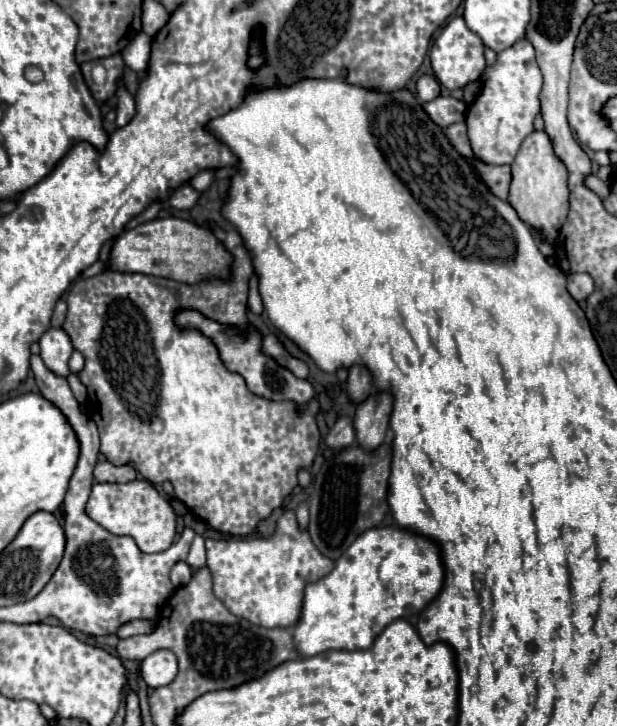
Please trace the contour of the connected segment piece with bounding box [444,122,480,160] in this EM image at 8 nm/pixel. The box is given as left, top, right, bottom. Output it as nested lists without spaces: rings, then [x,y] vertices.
[[[456,122],[456,124],[448,126],[444,132],[446,132],[448,140],[454,144],[454,148],[456,148],[462,156],[466,156],[468,160],[480,160],[480,158],[472,152],[472,148],[470,148],[470,142],[468,142],[468,136],[466,136],[466,124],[464,124],[464,122]]]

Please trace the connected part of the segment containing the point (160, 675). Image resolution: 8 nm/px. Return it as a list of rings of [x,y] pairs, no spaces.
[[[156,650],[142,662],[142,678],[150,688],[170,684],[178,674],[178,660],[172,650]]]

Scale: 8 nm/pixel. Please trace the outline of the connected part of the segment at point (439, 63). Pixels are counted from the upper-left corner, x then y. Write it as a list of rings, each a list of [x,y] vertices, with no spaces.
[[[454,16],[444,26],[444,30],[440,32],[440,36],[436,38],[436,42],[430,50],[430,64],[432,64],[434,76],[438,78],[438,82],[448,90],[464,88],[468,82],[474,82],[476,78],[480,78],[480,72],[486,68],[484,44],[474,32],[468,30],[462,16]]]

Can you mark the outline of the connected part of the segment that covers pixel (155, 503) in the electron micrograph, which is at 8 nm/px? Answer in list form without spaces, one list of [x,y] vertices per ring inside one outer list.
[[[146,480],[126,484],[94,484],[86,514],[118,536],[132,536],[142,552],[160,552],[160,526],[172,526],[172,508]]]

